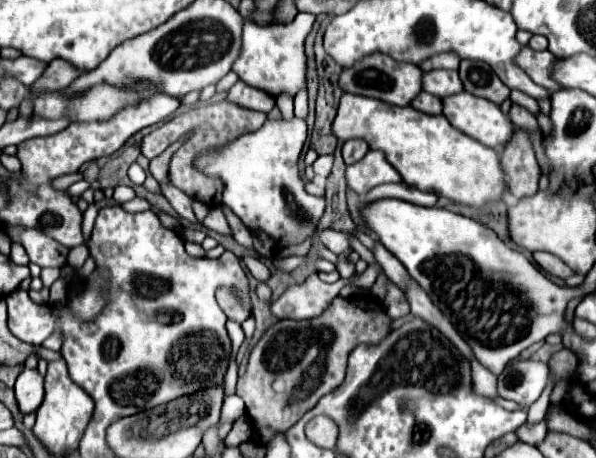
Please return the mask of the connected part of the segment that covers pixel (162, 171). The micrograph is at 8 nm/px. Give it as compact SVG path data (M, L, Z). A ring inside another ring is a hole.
M184 139L176 141L176 143L170 145L162 155L158 155L158 157L154 157L154 159L150 161L150 173L154 175L154 179L156 179L158 183L168 183L168 163L170 163L170 157L176 153L176 149L178 149L182 143L184 143Z

